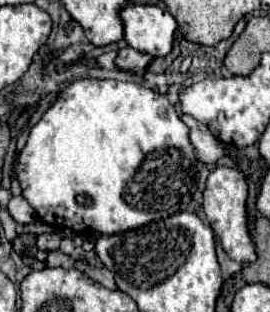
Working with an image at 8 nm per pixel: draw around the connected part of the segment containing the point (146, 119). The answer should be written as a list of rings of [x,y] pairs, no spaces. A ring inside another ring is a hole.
[[[77,79],[63,89],[31,129],[17,169],[21,171],[17,179],[23,197],[43,223],[105,235],[137,229],[139,225],[185,211],[199,185],[197,157],[189,143],[189,129],[167,97],[137,83],[113,79]],[[151,153],[155,153],[153,159],[157,161],[149,161]]]

